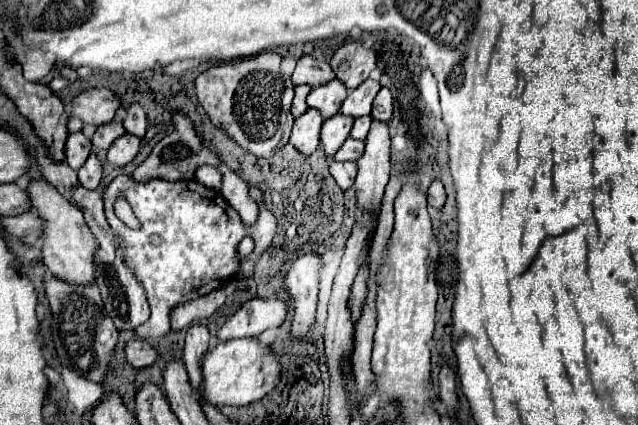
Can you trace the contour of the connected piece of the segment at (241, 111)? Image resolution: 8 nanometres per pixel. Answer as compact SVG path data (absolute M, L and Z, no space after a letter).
M261 52L251 58L227 62L199 74L197 100L209 120L227 132L241 148L259 156L271 158L287 140L293 126L291 78L281 72L281 56L277 52Z

